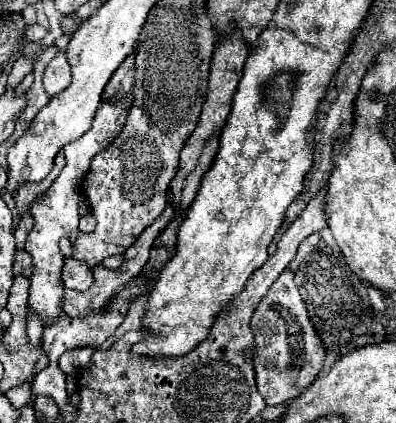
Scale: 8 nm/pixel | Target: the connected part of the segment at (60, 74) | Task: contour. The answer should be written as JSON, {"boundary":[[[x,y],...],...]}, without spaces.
{"boundary":[[[57,53],[43,73],[43,89],[49,97],[61,93],[71,83],[71,67],[65,53]]]}

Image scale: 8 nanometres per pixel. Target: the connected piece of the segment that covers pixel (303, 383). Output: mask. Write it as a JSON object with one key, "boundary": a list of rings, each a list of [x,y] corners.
{"boundary":[[[289,267],[275,279],[269,293],[259,301],[249,327],[255,335],[251,347],[255,381],[265,403],[281,405],[301,395],[321,373],[325,349],[309,321],[305,303],[299,295],[299,287],[293,283],[293,273]]]}

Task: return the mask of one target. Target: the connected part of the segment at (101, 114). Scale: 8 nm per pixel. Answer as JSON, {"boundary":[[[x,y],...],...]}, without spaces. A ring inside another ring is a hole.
{"boundary":[[[135,51],[125,57],[125,61],[117,67],[117,73],[109,79],[109,85],[105,85],[105,97],[97,109],[97,115],[93,119],[93,125],[87,133],[83,133],[77,141],[65,145],[65,167],[57,175],[57,179],[51,183],[47,193],[39,197],[29,213],[33,217],[33,229],[27,235],[25,251],[33,255],[33,275],[31,275],[31,289],[29,289],[29,307],[43,317],[47,325],[55,323],[59,315],[63,315],[61,309],[61,297],[63,297],[63,281],[61,281],[61,269],[65,255],[59,249],[59,239],[75,239],[79,235],[77,223],[77,203],[79,203],[79,185],[89,169],[91,159],[111,145],[111,141],[121,133],[125,119],[129,115],[129,109],[133,105],[133,79],[135,79]]]}

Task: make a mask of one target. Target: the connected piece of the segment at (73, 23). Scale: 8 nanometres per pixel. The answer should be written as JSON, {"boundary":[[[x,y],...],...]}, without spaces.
{"boundary":[[[73,13],[73,15],[65,15],[63,21],[61,21],[61,29],[63,29],[65,35],[71,35],[71,33],[81,25],[81,23],[83,23],[83,19],[77,17],[75,13]]]}

